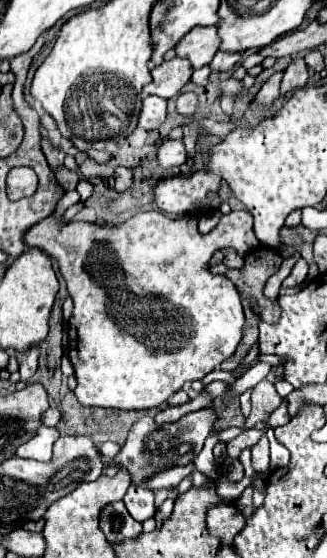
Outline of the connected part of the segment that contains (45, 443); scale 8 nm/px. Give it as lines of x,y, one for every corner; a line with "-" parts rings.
40,427
40,433
36,433
36,437
32,437
28,443
20,445
16,449
16,457
22,459
36,459
36,461
50,461
52,459
52,445
58,439
58,431
54,427

